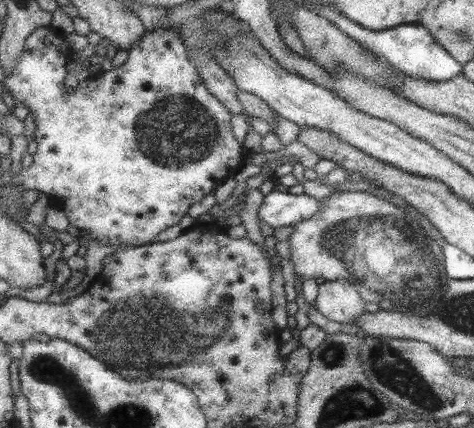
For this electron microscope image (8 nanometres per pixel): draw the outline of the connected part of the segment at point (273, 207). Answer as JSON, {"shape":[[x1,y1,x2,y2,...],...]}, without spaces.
{"shape":[[271,191,264,196,258,209,258,218,273,229,307,221,316,214,320,201,306,194,293,195,289,192]]}

